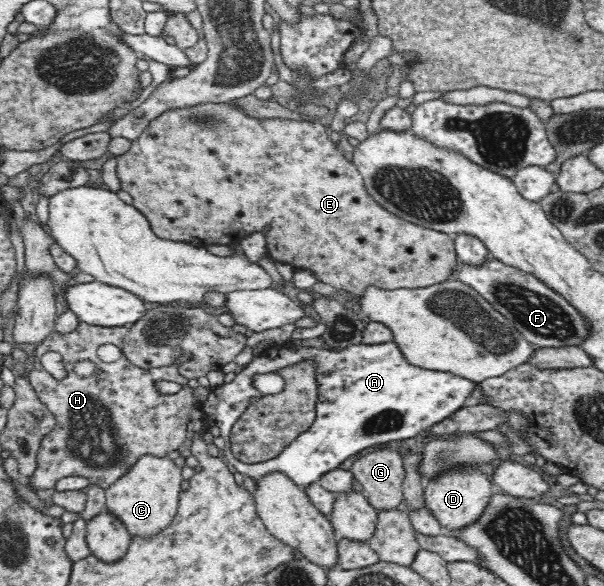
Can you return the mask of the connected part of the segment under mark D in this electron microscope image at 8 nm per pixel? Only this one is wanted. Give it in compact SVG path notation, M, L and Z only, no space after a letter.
M462 464L451 466L449 470L439 471L424 484L424 498L426 506L431 510L433 516L446 531L459 530L464 526L475 522L489 503L489 497L493 495L496 488L489 474L485 473L479 466Z

